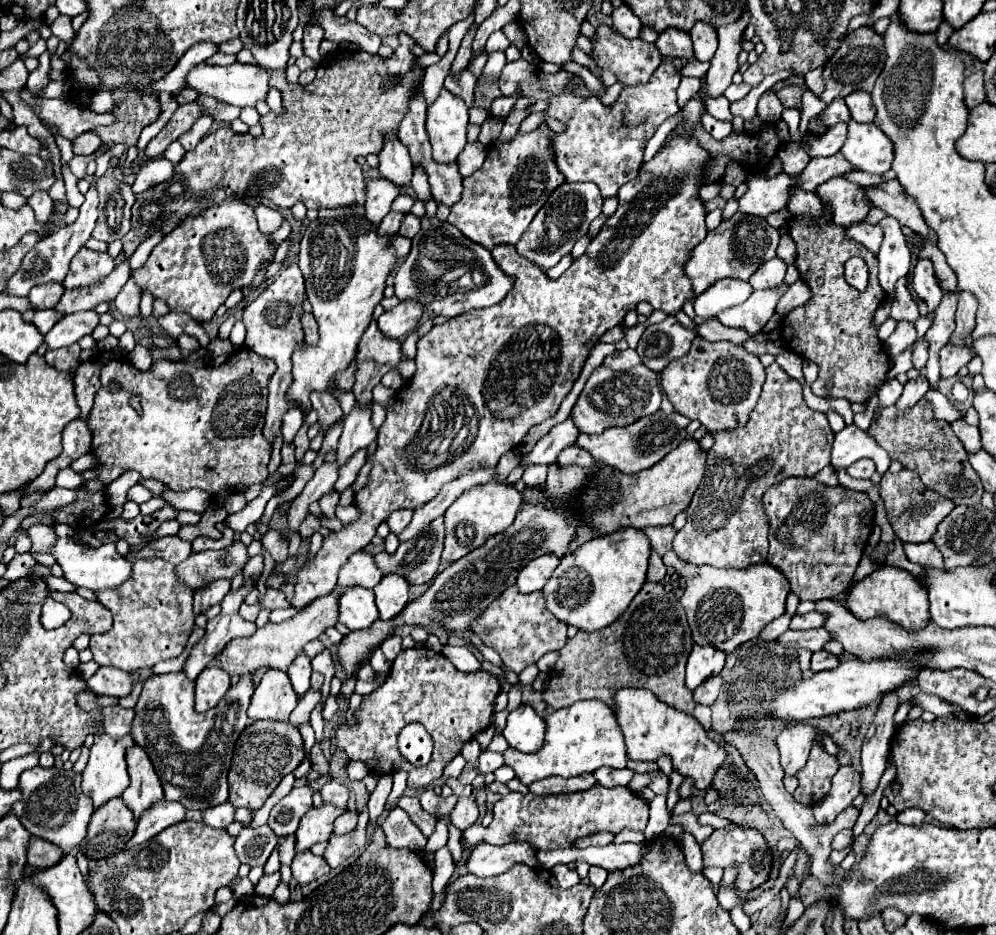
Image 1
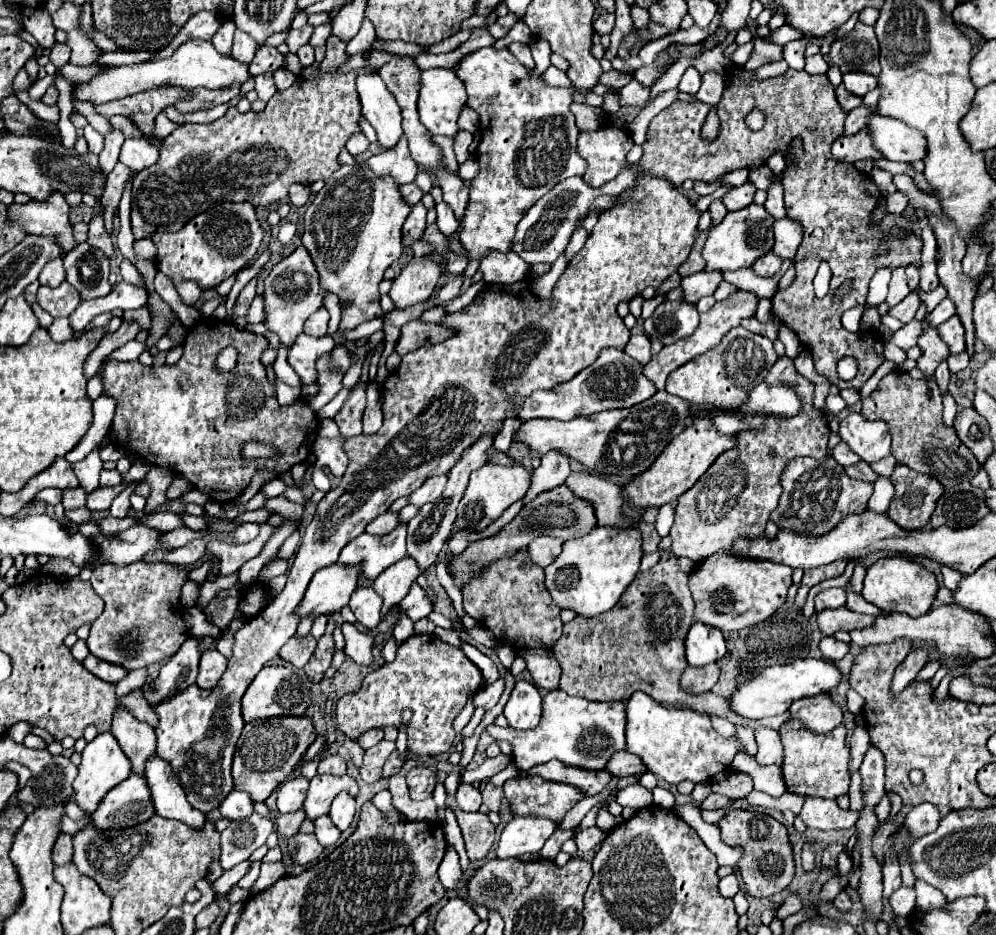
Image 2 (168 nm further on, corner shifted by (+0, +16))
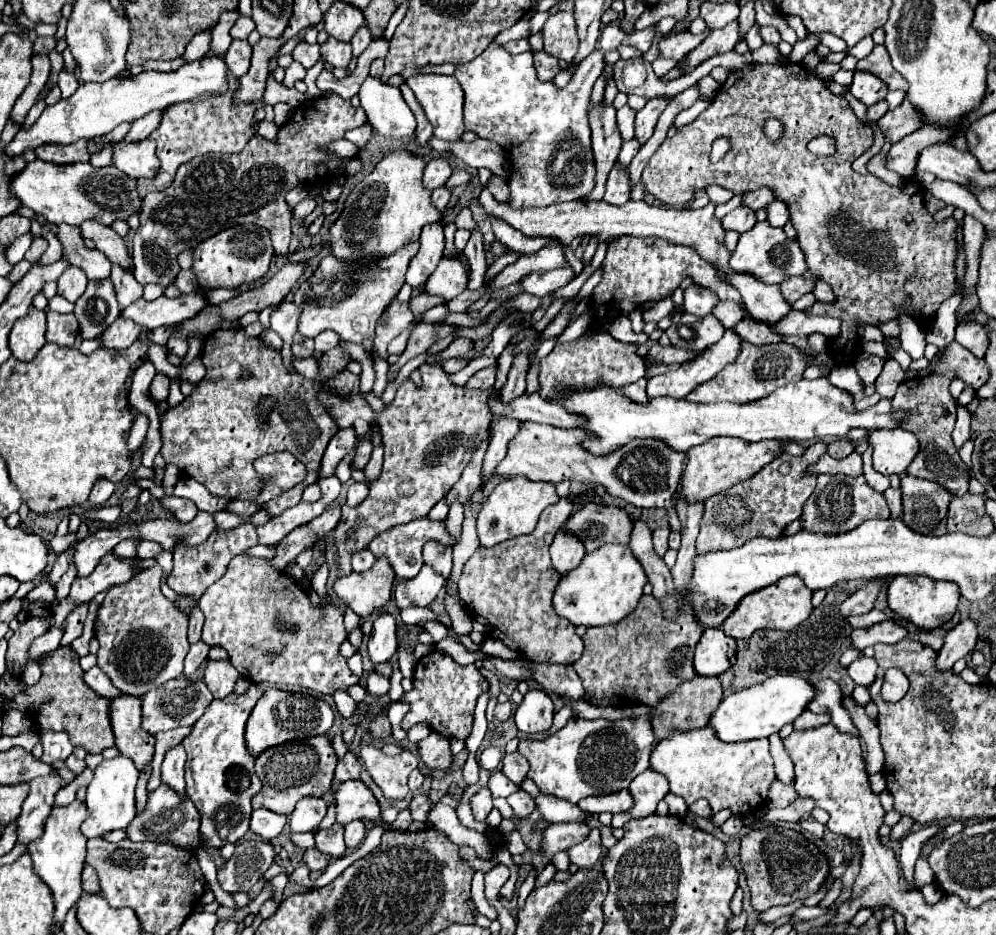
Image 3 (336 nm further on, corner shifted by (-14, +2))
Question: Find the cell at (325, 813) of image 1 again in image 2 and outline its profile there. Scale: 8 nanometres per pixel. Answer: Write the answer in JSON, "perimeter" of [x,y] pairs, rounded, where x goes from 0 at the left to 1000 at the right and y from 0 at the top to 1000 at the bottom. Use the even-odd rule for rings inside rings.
{"perimeter":[[[318,828],[312,834],[310,847],[308,847],[308,856],[306,856],[306,868],[310,877],[316,877],[318,873],[330,871],[332,858],[334,853],[342,847],[350,847],[352,851],[358,851],[360,841],[352,830],[326,830],[326,828]]]}

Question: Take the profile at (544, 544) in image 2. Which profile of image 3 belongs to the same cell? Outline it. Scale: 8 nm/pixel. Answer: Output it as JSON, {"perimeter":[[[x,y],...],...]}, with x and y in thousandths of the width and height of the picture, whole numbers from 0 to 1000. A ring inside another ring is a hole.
{"perimeter":[[[559,569],[553,582],[553,601],[563,616],[577,610],[585,595],[587,595],[587,586],[575,571]]]}

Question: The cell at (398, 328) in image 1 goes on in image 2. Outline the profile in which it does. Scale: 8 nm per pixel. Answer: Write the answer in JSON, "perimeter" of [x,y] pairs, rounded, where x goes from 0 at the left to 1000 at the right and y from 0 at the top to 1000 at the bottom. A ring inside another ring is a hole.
{"perimeter":[[[415,276],[395,299],[391,317],[395,319],[399,329],[427,323],[435,314],[435,308],[439,306],[443,293],[443,284],[437,278]]]}

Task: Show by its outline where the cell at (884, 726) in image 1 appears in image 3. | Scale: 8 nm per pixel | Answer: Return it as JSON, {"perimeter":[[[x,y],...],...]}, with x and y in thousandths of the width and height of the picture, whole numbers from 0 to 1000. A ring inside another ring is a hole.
{"perimeter":[[[975,663],[963,665],[963,667],[949,680],[947,693],[941,697],[939,712],[941,712],[943,717],[953,717],[953,714],[957,714],[957,710],[959,710],[963,704],[969,704],[969,702],[979,693],[981,680],[983,680],[983,676],[981,676],[979,665],[975,665]]]}

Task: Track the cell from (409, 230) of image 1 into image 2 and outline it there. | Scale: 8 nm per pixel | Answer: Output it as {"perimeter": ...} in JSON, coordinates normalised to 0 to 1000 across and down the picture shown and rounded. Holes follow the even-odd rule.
{"perimeter":[[[417,218],[405,240],[405,263],[411,265],[415,259],[423,257],[427,244],[429,244],[427,231],[429,231],[429,222],[425,218]]]}

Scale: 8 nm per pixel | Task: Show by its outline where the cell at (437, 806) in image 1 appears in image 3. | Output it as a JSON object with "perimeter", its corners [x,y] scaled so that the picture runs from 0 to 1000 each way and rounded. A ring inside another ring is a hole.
{"perimeter":[[[417,849],[415,851],[415,856],[413,856],[413,868],[415,868],[417,877],[427,879],[429,873],[431,873],[431,868],[433,868],[433,864],[435,864],[435,858],[433,858],[433,853],[429,849]]]}

